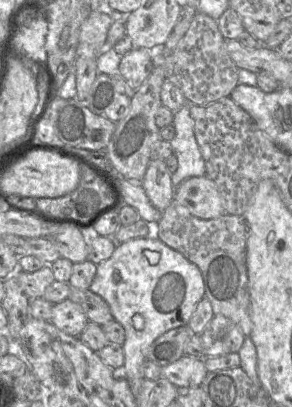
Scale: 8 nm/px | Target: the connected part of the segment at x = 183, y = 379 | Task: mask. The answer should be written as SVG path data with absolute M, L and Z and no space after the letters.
M184 355L174 363L162 367L161 377L175 387L199 387L207 373L204 358Z

